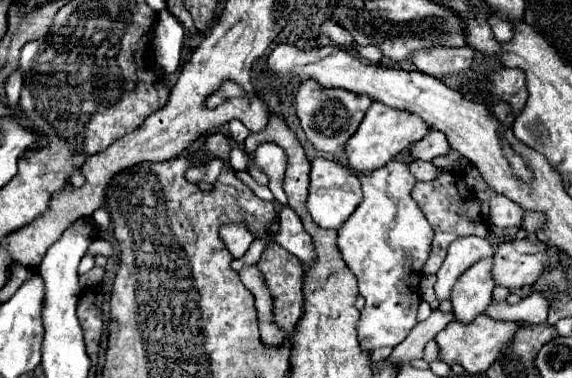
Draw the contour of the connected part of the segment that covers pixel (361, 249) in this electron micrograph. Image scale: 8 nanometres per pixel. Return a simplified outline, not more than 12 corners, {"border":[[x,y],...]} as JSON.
{"border":[[405,161],[359,175],[337,247],[365,351],[417,325],[433,229]]}

